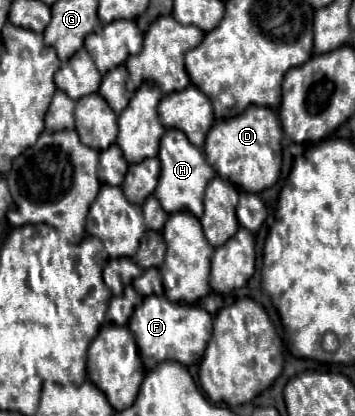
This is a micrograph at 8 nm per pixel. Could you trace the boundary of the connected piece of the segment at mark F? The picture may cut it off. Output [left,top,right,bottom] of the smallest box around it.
[129,296,213,370]

